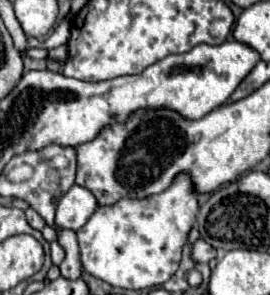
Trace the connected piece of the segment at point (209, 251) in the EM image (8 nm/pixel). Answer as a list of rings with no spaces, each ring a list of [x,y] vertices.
[[[199,238],[195,244],[191,244],[191,258],[195,264],[209,262],[211,258],[215,258],[215,248],[211,248],[205,240]]]

